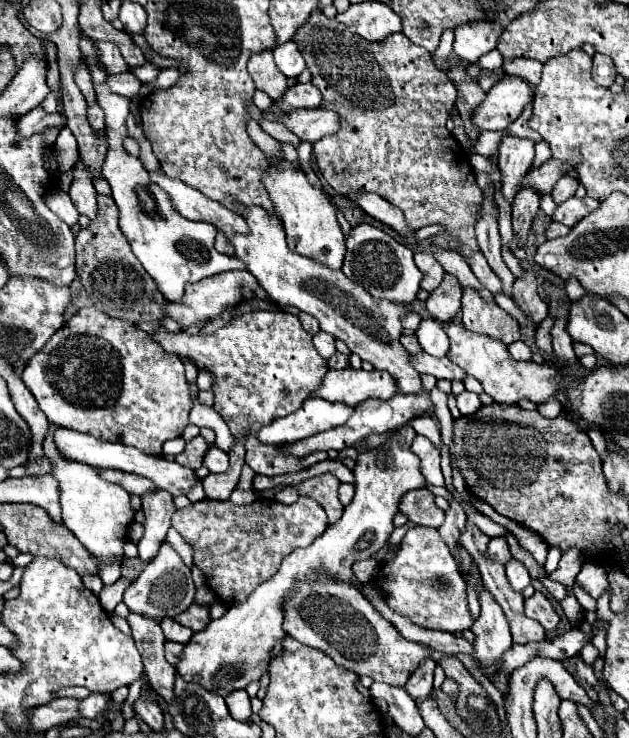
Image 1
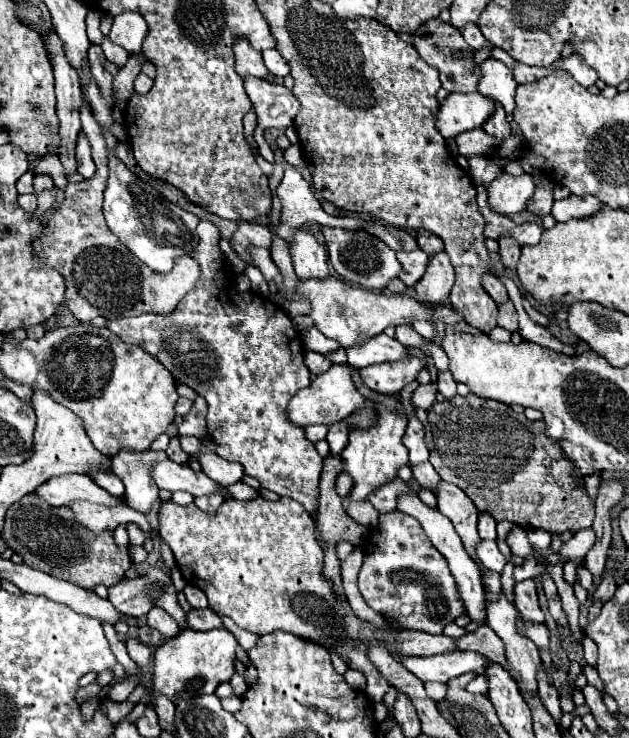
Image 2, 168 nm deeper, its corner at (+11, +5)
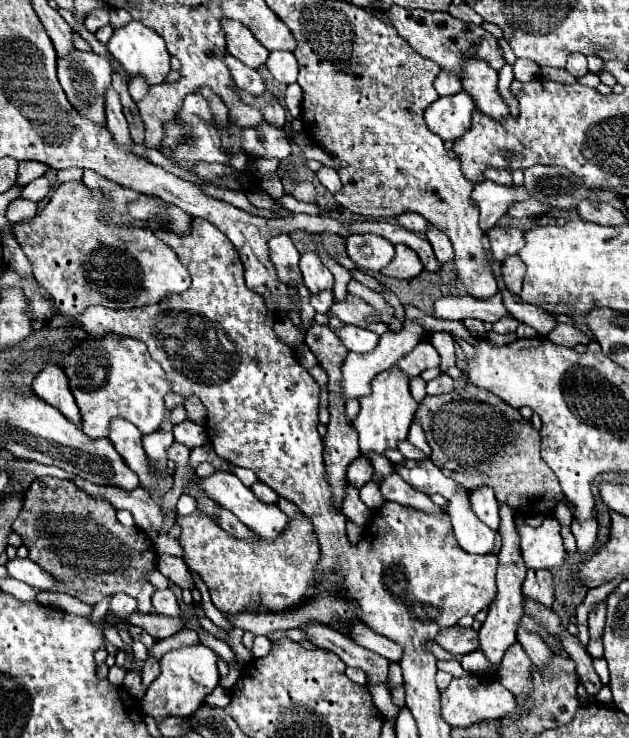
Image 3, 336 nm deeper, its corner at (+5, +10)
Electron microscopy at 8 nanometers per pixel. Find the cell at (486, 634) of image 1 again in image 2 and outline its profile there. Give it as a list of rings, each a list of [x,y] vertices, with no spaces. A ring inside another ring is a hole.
[[[408,495],[408,497],[402,497],[400,499],[400,509],[402,513],[406,515],[412,515],[414,519],[420,521],[420,525],[424,527],[428,539],[432,541],[432,545],[446,557],[448,565],[450,565],[450,571],[458,583],[458,591],[466,603],[466,609],[468,609],[468,615],[472,621],[484,621],[486,619],[486,611],[484,611],[484,587],[482,587],[482,579],[480,579],[480,569],[476,565],[476,561],[472,557],[468,557],[458,533],[454,531],[452,527],[452,521],[448,521],[448,517],[444,517],[438,509],[432,509],[428,505],[424,505],[418,495]]]

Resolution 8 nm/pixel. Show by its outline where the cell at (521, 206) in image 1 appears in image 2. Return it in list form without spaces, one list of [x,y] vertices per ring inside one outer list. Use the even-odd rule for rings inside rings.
[[[502,237],[498,241],[498,245],[500,245],[498,253],[500,253],[500,259],[502,259],[504,267],[508,271],[516,271],[516,263],[518,263],[518,257],[520,257],[520,245],[514,243],[510,237]]]

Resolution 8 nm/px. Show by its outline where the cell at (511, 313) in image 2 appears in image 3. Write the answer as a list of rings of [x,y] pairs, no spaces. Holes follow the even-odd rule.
[[[506,316],[506,318],[500,318],[498,322],[494,322],[494,332],[498,334],[510,334],[510,332],[516,332],[516,328],[520,326],[520,322],[512,316]]]

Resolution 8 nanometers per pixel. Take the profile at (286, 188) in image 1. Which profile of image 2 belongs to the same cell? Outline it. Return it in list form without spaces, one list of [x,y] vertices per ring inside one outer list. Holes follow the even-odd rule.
[[[298,229],[294,233],[294,245],[290,249],[290,255],[298,279],[312,279],[312,277],[324,279],[330,275],[326,247],[318,243],[318,239],[312,233]]]

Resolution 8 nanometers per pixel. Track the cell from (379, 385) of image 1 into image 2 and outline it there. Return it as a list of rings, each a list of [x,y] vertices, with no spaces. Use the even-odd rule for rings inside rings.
[[[410,357],[408,361],[392,361],[364,367],[360,369],[360,377],[368,389],[384,395],[394,395],[400,393],[408,383],[412,383],[422,369],[424,359]]]

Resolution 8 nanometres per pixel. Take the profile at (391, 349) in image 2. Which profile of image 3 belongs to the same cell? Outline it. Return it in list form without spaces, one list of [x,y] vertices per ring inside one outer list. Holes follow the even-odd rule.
[[[344,326],[338,332],[338,338],[342,340],[342,344],[350,350],[350,352],[372,352],[380,340],[380,336],[368,328],[360,328],[360,326]]]

